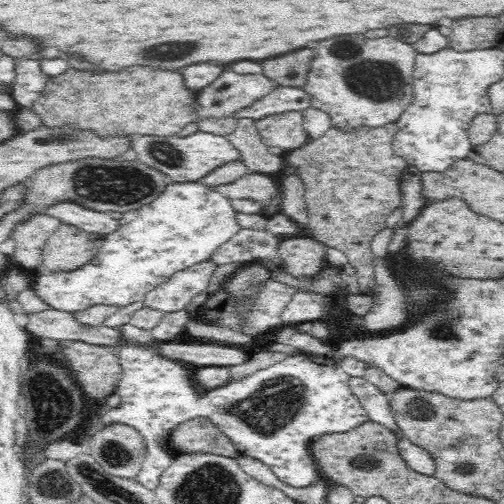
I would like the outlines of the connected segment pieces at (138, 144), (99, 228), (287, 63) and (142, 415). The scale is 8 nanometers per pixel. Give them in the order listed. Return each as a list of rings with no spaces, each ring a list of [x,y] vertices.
[[[197,131],[189,136],[141,136],[130,138],[129,149],[136,154],[136,161],[165,175],[172,183],[200,181],[213,168],[226,161],[238,160],[236,148],[224,136]]]
[[[60,201],[42,206],[42,212],[52,216],[64,224],[80,227],[89,233],[105,235],[112,232],[117,226],[116,220],[106,212],[98,212],[96,209],[73,203]]]
[[[302,48],[280,58],[260,60],[262,75],[279,87],[304,89],[310,74],[310,62],[314,62],[314,50]]]
[[[129,324],[117,328],[117,339],[106,346],[117,358],[121,366],[119,379],[115,382],[114,392],[120,398],[116,408],[100,409],[100,405],[85,412],[88,418],[80,424],[83,443],[90,435],[112,426],[128,426],[141,436],[145,444],[145,455],[141,471],[136,480],[149,489],[157,485],[160,473],[173,460],[164,450],[170,442],[171,432],[188,420],[204,419],[211,422],[224,436],[227,436],[241,456],[253,458],[268,467],[278,479],[293,487],[306,486],[314,477],[318,477],[315,463],[309,452],[309,445],[318,435],[344,432],[353,429],[367,420],[366,413],[358,399],[349,391],[347,381],[350,378],[340,365],[330,358],[308,354],[294,354],[278,364],[252,372],[248,376],[230,378],[216,388],[206,389],[206,392],[192,392],[192,368],[184,368],[179,360],[173,360],[158,349],[149,330],[136,328]]]

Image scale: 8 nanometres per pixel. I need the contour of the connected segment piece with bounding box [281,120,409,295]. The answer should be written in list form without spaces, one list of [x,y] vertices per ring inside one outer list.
[[[397,120],[383,124],[384,128],[332,125],[320,138],[300,149],[281,156],[282,169],[290,168],[292,175],[304,184],[304,202],[308,212],[305,234],[326,246],[341,250],[356,268],[358,295],[372,295],[375,289],[371,238],[385,226],[385,221],[401,206],[399,178],[409,165],[393,150]]]

